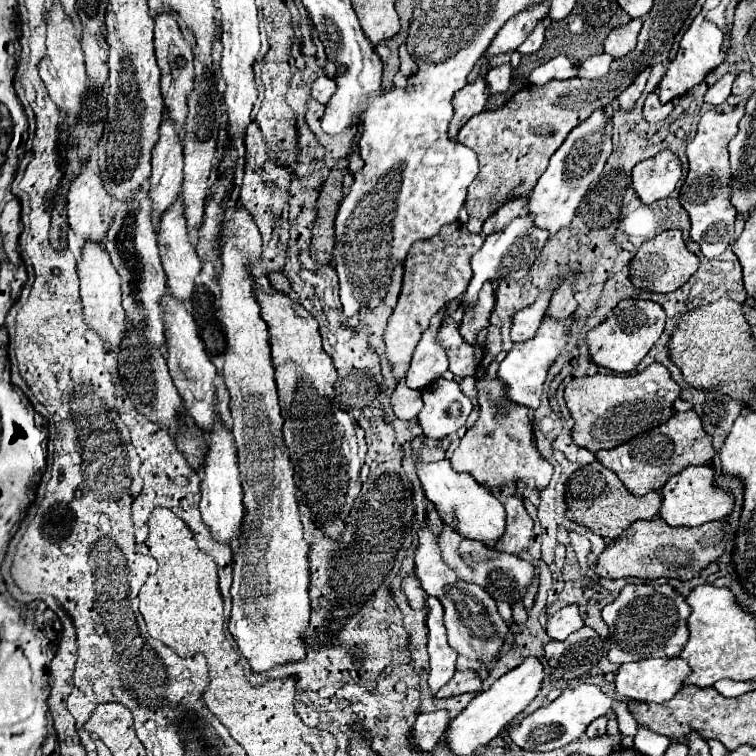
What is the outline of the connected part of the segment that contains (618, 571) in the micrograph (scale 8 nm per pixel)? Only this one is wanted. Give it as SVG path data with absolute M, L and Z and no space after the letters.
M662 518L640 520L630 524L612 544L604 548L596 562L596 574L608 580L618 578L642 578L642 580L658 580L658 578L676 578L690 580L702 568L712 564L724 550L728 540L730 526L728 522L708 522L696 528L670 528Z

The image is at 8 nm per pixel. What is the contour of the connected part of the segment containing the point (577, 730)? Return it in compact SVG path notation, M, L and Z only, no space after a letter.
M578 684L574 688L564 690L552 704L538 708L536 712L528 714L518 726L512 726L508 736L510 742L520 746L522 750L536 750L536 752L550 752L556 748L562 748L574 740L578 740L588 724L596 720L598 716L604 716L608 710L613 710L618 719L618 728L623 737L634 737L634 717L628 710L627 702L610 700L598 686L594 684Z

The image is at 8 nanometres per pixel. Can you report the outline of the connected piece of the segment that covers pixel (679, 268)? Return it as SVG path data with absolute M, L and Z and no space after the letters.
M666 230L640 246L640 250L636 252L636 256L630 262L630 280L640 290L668 294L668 292L678 290L682 284L686 284L696 270L698 270L698 258L686 250L682 232Z

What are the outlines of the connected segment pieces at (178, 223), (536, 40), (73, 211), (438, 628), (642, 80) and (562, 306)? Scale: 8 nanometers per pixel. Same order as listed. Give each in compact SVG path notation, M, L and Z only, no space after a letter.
M182 194L170 206L170 210L166 210L162 214L162 220L160 220L160 226L158 226L158 248L160 248L160 260L162 260L162 266L164 266L164 272L166 272L166 280L168 280L168 290L174 296L178 296L180 300L190 300L190 296L194 292L194 278L198 276L202 264L200 264L200 260L196 256L196 250L194 250L194 246L190 244L190 238L188 238Z
M542 20L542 22L538 22L538 26L534 28L534 32L524 40L524 44L518 46L518 52L520 52L520 54L532 54L532 52L536 52L536 50L542 46L544 30L546 30L546 26L544 26L544 20Z
M90 158L82 164L82 170L78 172L78 176L72 178L70 182L70 190L66 196L66 212L68 212L68 222L74 228L74 232L84 240L84 238L92 238L92 240L104 240L106 238L106 230L108 224L112 220L112 212L110 212L110 194L104 190L102 178L100 178L100 168L98 164Z
M433 596L427 598L428 654L430 654L430 672L428 686L436 694L456 672L458 654L450 648L444 625L444 609L441 602Z
M644 70L644 72L640 72L638 76L636 76L636 80L634 80L634 84L630 86L630 88L626 88L620 96L618 96L618 110L622 110L622 112L630 112L630 110L634 110L634 104L636 104L636 100L640 98L640 94L642 94L642 90L644 90L644 84L646 84L646 80L648 80L648 74L650 74L650 70Z
M574 274L566 284L562 284L554 294L552 294L552 298L550 298L550 306L546 308L546 316L548 318L552 318L552 320L556 320L556 318L568 318L568 316L572 316L574 314L574 310L576 310L576 300L574 300L574 280L576 280L578 276Z

